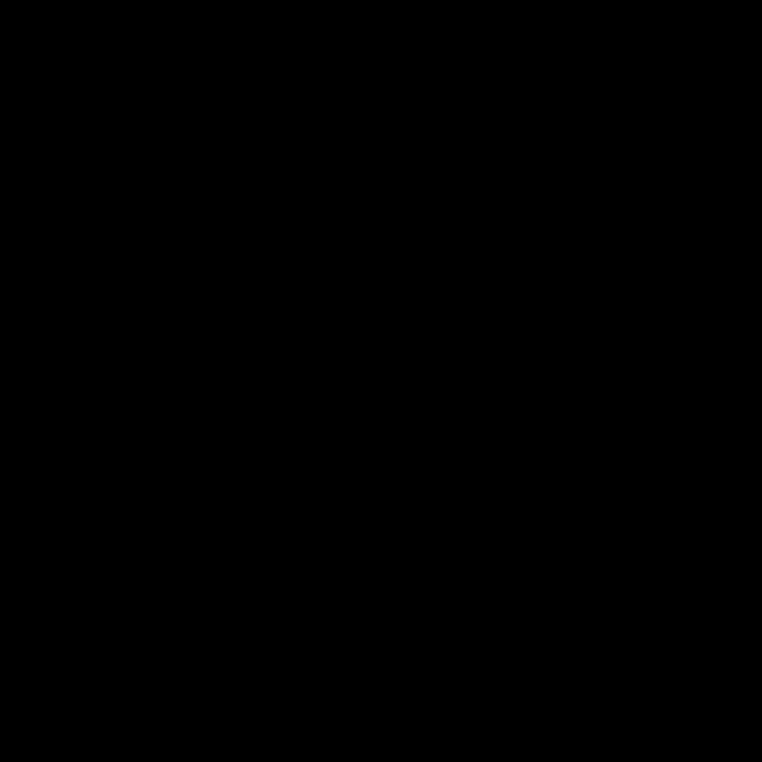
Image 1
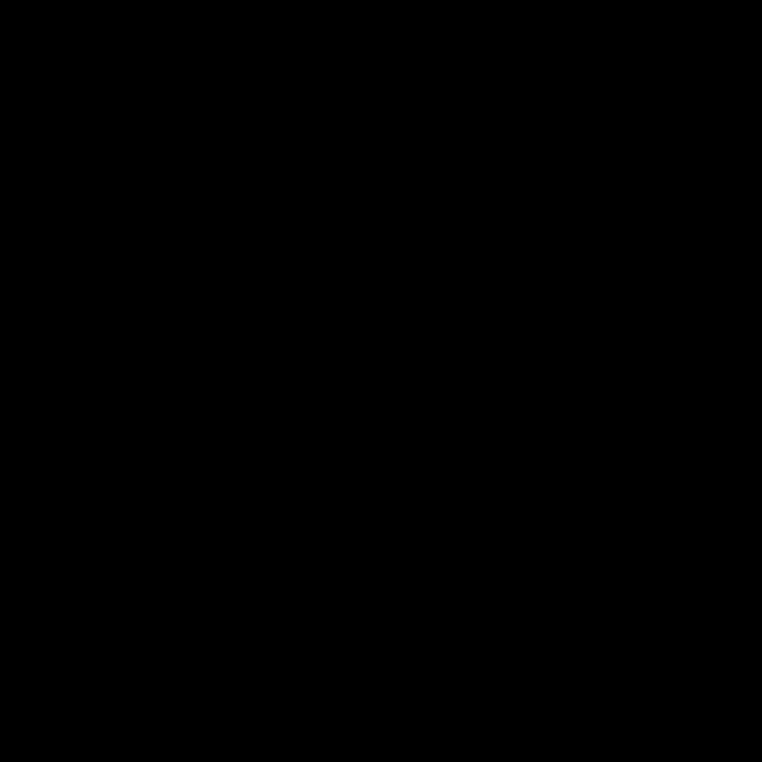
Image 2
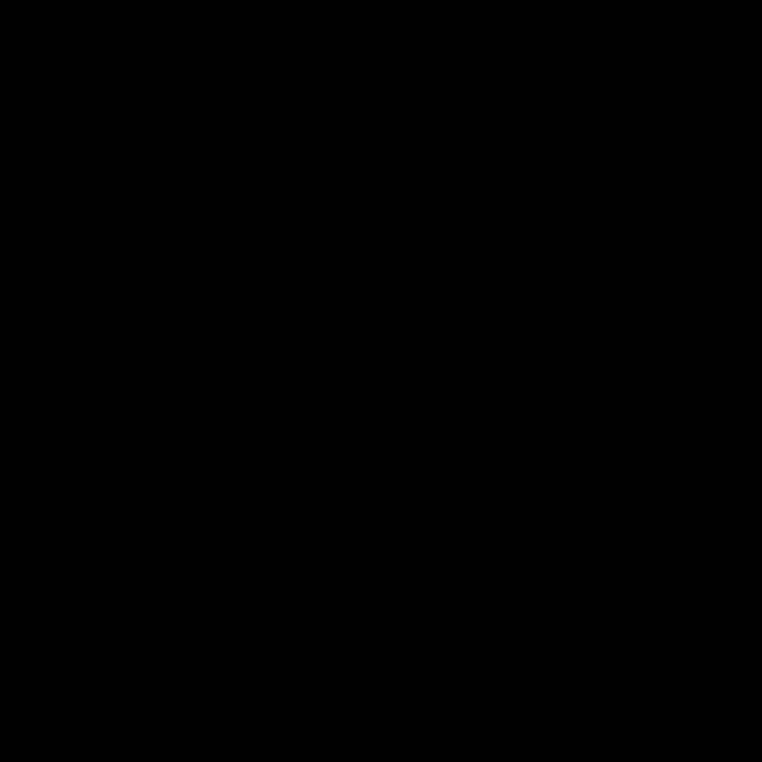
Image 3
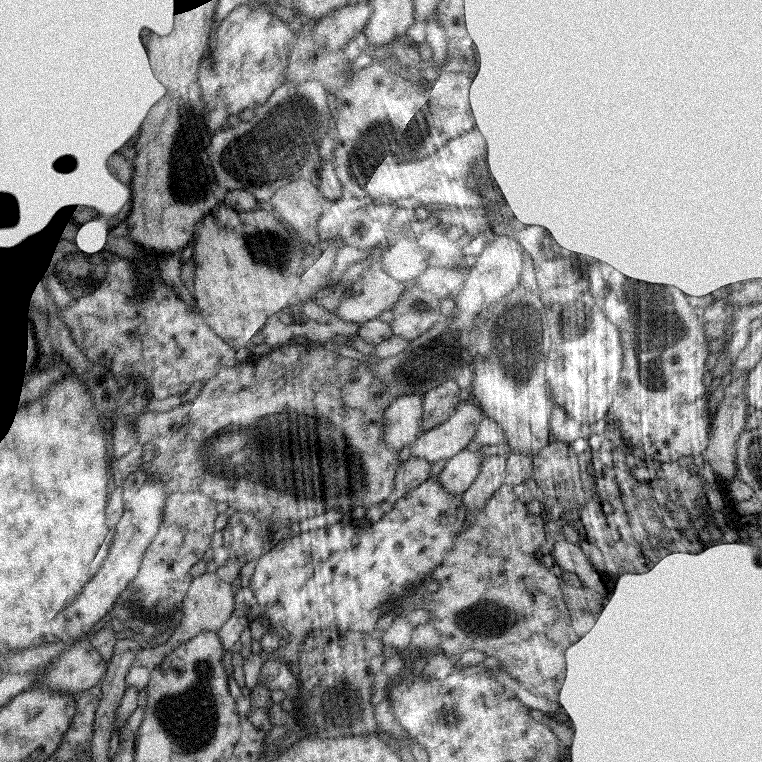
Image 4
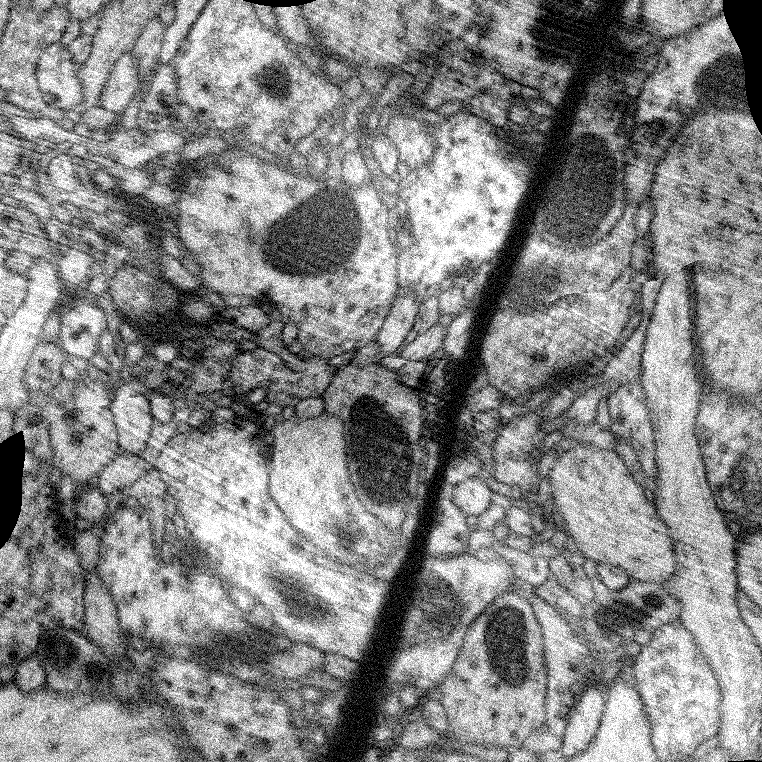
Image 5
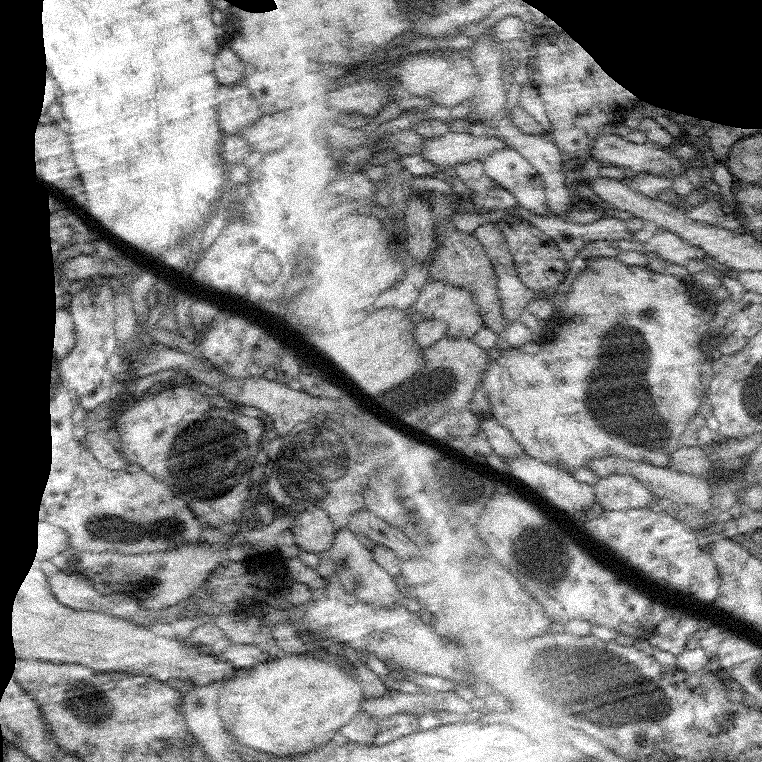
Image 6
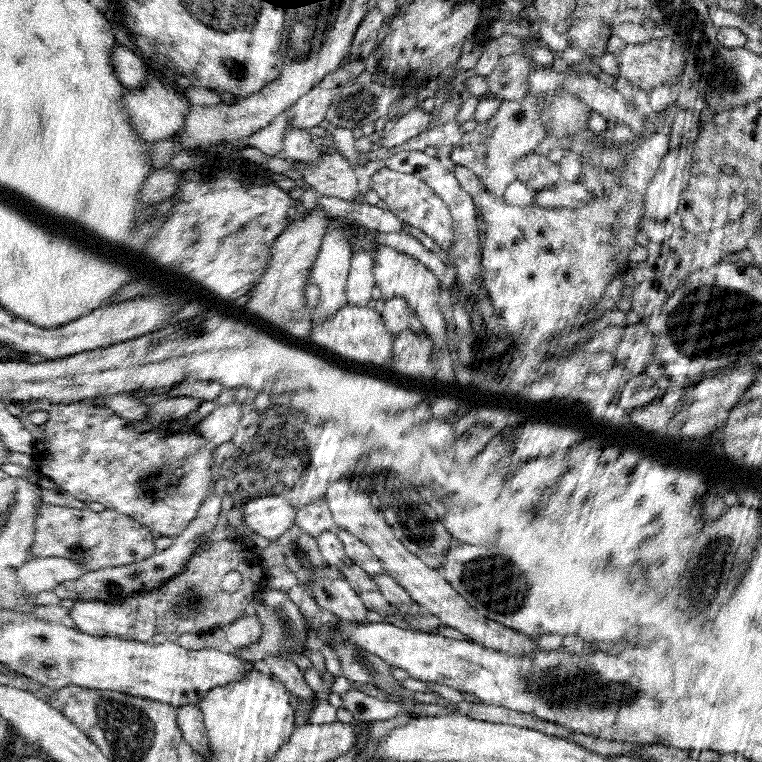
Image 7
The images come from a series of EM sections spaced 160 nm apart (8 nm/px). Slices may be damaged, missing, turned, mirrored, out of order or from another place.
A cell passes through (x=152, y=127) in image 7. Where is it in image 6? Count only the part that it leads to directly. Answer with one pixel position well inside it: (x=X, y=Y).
(x=235, y=110)

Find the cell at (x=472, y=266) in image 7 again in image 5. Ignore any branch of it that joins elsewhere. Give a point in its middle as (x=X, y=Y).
(x=80, y=336)

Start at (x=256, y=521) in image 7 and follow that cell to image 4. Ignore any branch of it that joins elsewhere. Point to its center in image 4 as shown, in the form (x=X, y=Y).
(x=404, y=259)

